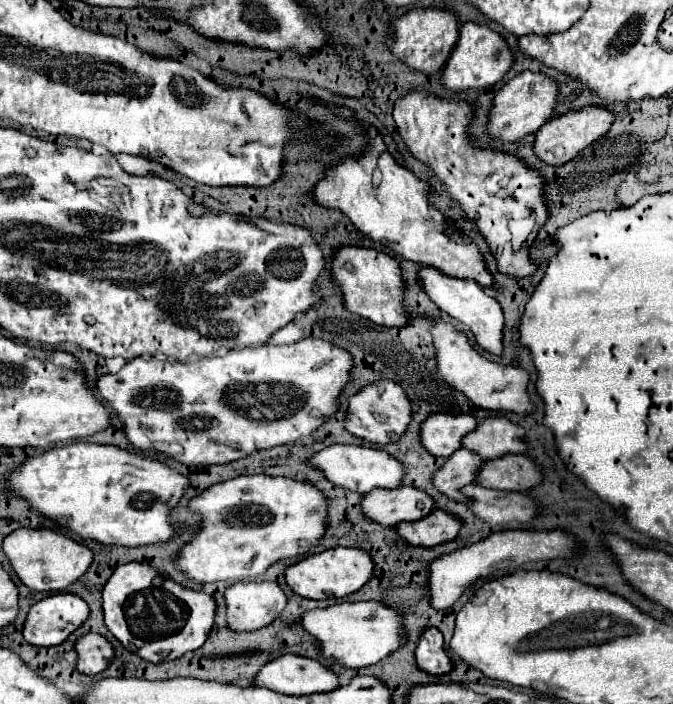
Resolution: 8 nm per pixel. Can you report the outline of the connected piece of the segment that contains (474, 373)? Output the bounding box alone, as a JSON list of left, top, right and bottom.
[430,312,532,414]

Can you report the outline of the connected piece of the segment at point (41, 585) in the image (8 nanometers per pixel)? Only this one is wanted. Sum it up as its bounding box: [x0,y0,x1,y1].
[2,526,92,592]

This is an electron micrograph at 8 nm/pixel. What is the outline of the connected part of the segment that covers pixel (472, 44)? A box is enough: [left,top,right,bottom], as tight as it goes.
[440,22,512,92]

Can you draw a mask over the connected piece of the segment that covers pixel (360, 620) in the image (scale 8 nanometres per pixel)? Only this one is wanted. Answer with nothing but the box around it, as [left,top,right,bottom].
[298,602,404,668]

